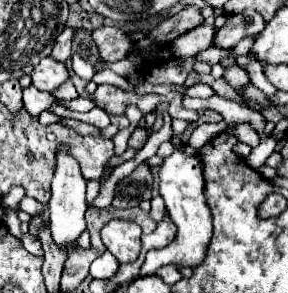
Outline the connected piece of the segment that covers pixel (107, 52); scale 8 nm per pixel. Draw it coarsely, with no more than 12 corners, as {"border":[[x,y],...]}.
{"border":[[116,27],[92,31],[100,59],[124,59],[132,47],[128,33]]}

